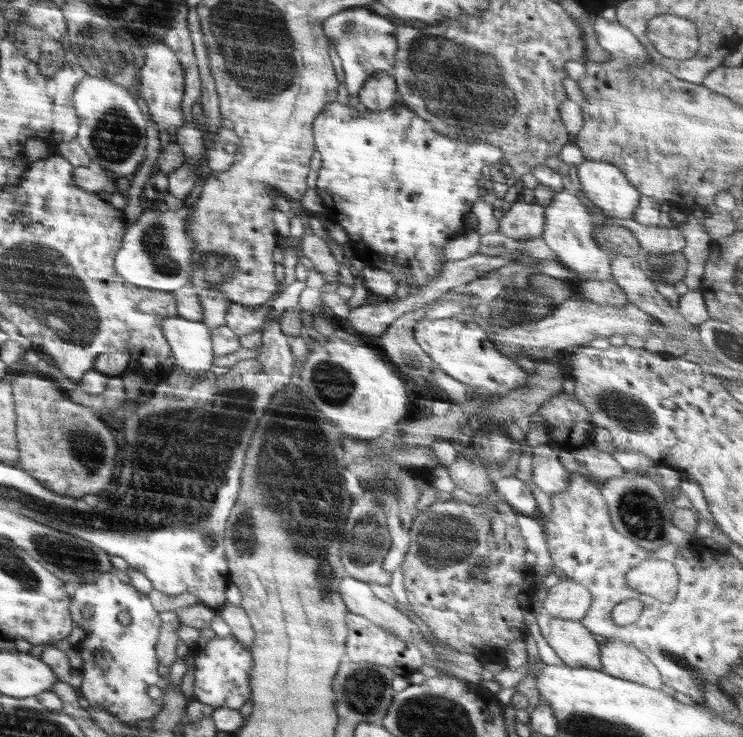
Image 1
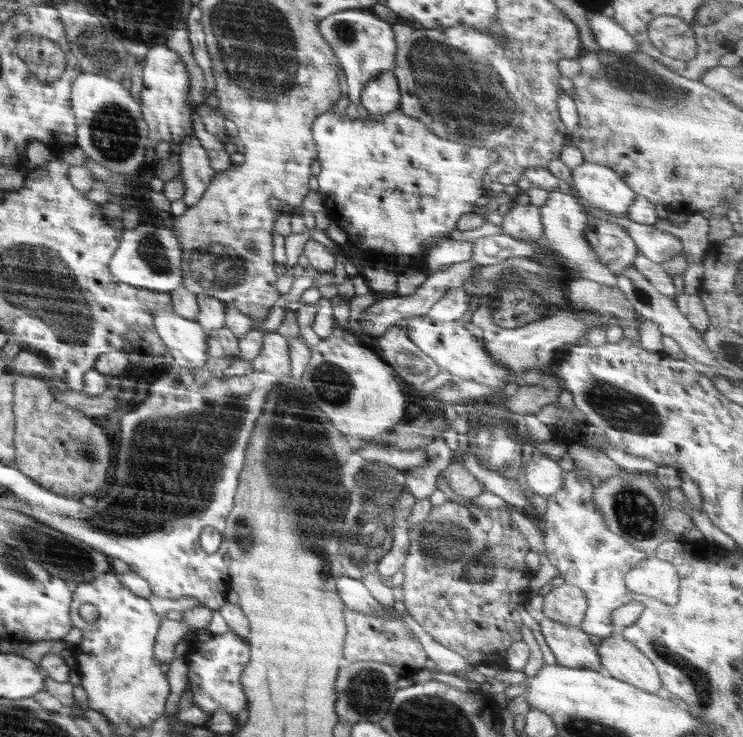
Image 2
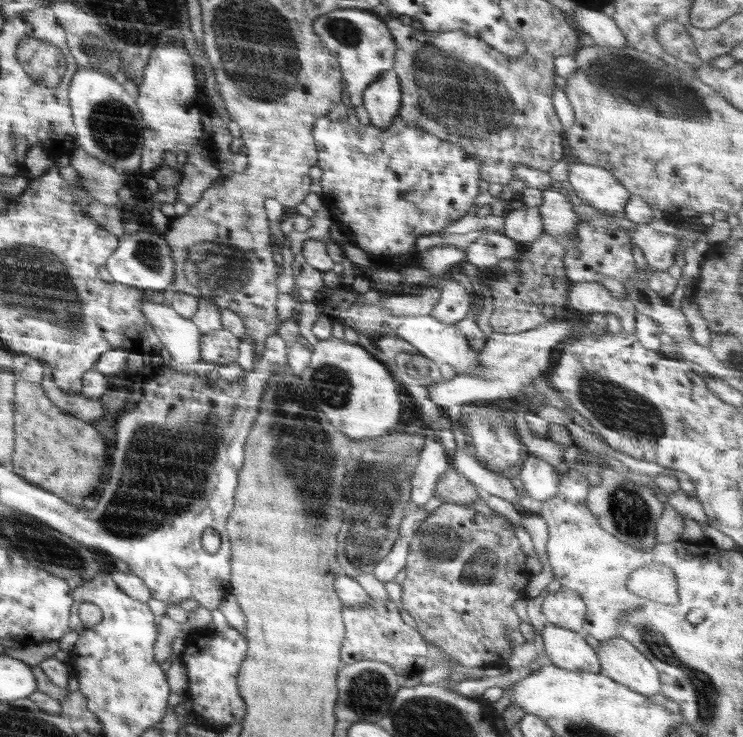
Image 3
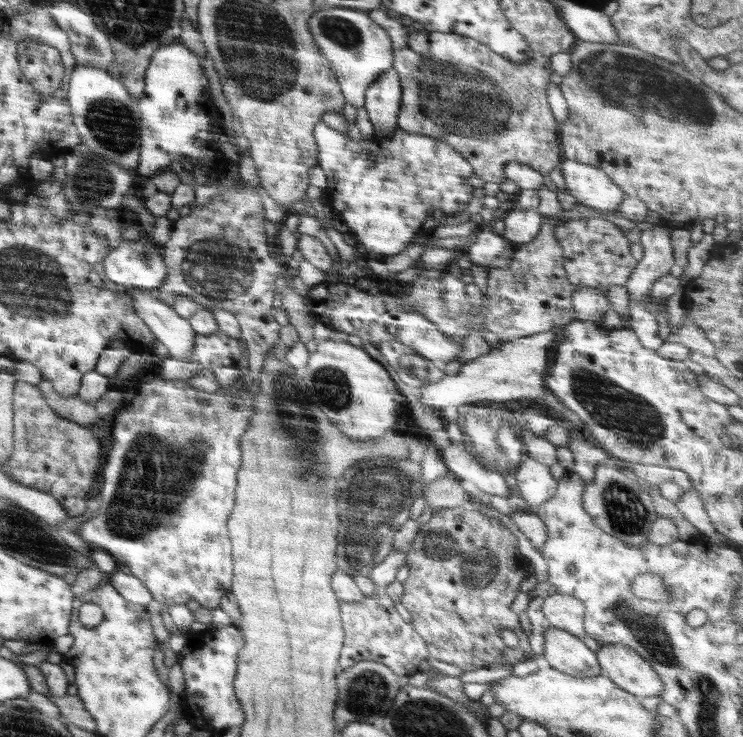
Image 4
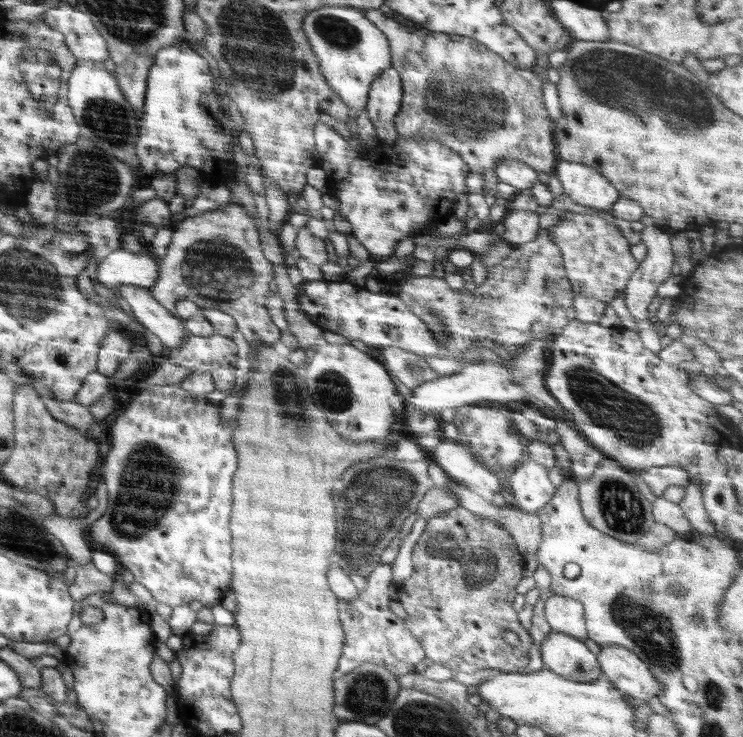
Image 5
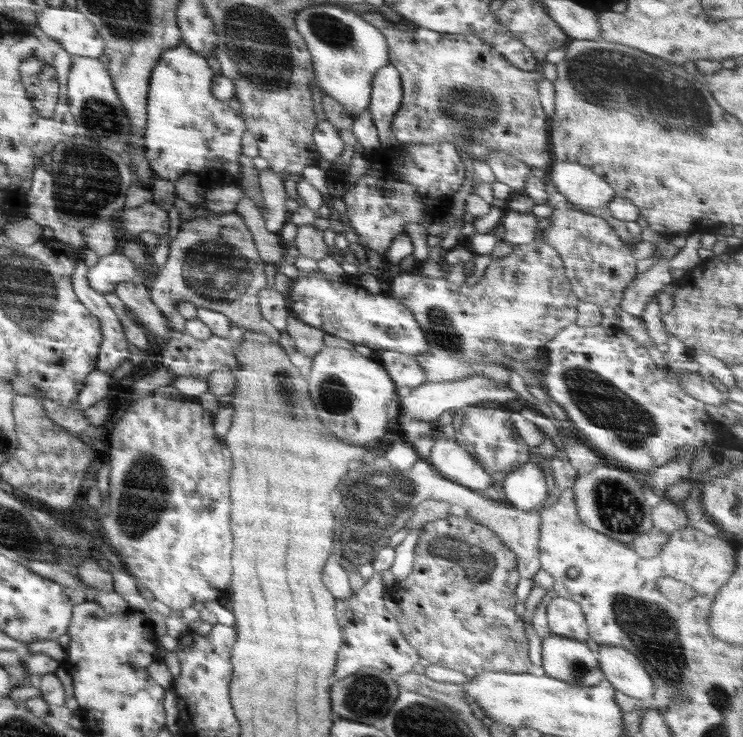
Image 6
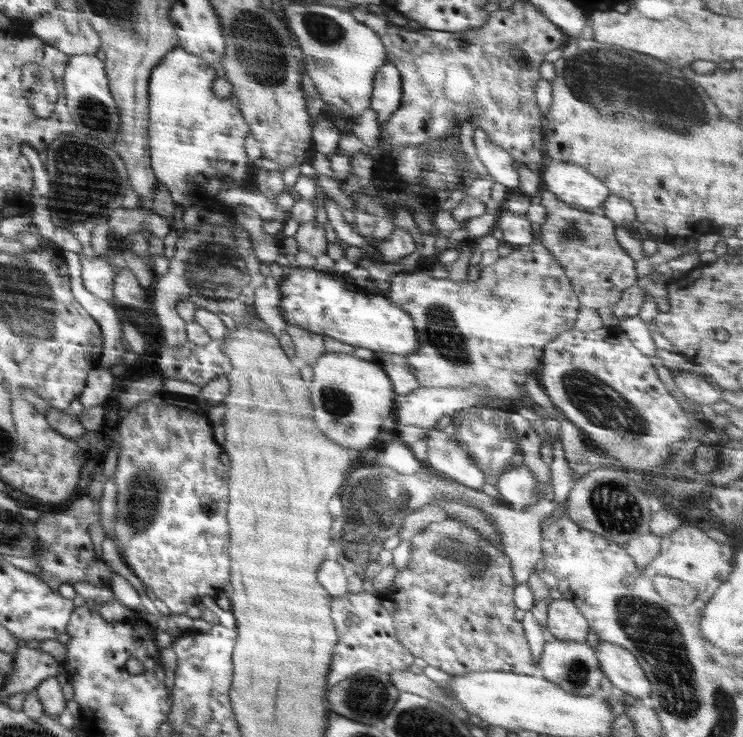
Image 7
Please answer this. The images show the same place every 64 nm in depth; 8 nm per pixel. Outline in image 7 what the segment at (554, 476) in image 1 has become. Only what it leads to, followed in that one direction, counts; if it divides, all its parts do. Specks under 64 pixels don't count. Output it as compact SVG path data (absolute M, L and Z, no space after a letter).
M521 464L501 474L496 487L502 494L503 502L524 508L532 507L539 502L534 480L534 473Z

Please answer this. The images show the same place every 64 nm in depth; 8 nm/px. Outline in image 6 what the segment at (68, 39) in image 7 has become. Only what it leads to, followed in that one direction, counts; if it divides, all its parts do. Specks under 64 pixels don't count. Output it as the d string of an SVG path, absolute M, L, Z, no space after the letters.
M66 4L59 8L48 6L37 14L37 20L41 32L58 40L70 55L99 60L105 54L104 40L78 9Z

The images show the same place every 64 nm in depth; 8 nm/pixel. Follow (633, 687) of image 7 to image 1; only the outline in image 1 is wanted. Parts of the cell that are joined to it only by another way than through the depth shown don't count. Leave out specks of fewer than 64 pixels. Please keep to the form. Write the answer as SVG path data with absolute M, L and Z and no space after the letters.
M608 639L600 651L604 673L653 689L663 685L658 668L634 646Z

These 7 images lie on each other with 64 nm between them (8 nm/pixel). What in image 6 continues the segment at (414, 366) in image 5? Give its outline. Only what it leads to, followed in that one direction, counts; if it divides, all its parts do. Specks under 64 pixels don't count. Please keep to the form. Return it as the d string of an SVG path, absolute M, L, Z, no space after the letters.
M384 350L380 358L399 394L405 394L424 383L424 369L416 362L416 356L408 356L396 350Z

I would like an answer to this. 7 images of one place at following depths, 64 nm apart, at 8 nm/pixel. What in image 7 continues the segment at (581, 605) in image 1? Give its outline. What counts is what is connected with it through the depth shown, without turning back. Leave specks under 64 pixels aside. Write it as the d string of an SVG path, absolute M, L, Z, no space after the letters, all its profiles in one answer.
M564 598L553 600L547 608L546 626L550 637L565 642L587 643L590 626L572 601Z

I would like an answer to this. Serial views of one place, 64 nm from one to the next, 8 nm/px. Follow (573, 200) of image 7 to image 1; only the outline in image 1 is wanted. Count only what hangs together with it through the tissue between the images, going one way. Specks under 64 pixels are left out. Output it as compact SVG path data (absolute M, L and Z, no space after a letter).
M584 161L577 169L589 200L613 217L632 218L642 194L620 168L604 161Z

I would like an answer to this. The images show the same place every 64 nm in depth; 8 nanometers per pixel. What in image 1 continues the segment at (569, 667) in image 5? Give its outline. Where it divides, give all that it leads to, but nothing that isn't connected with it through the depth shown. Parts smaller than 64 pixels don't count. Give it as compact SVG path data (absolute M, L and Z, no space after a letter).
M546 612L535 617L542 636L564 664L601 670L601 646L581 621L552 617Z

